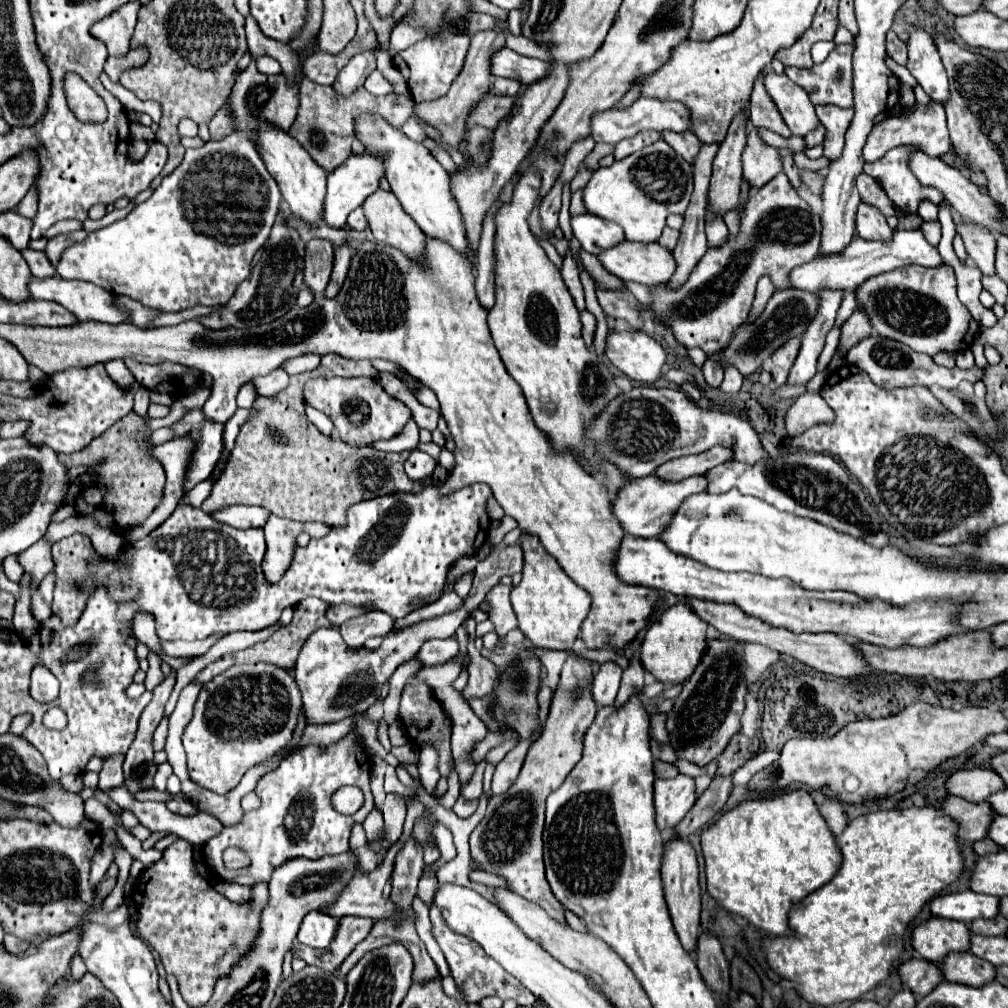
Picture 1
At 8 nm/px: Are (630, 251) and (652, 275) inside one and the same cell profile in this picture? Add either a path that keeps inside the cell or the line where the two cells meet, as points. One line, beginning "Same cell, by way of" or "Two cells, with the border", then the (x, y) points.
Same cell, by way of (644, 265)

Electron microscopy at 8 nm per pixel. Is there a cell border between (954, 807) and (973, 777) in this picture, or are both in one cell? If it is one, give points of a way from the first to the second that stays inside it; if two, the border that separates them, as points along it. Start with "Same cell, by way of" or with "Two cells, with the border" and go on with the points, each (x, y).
Two cells, with the border (949, 795), (958, 798), (965, 798), (970, 802), (987, 801)

